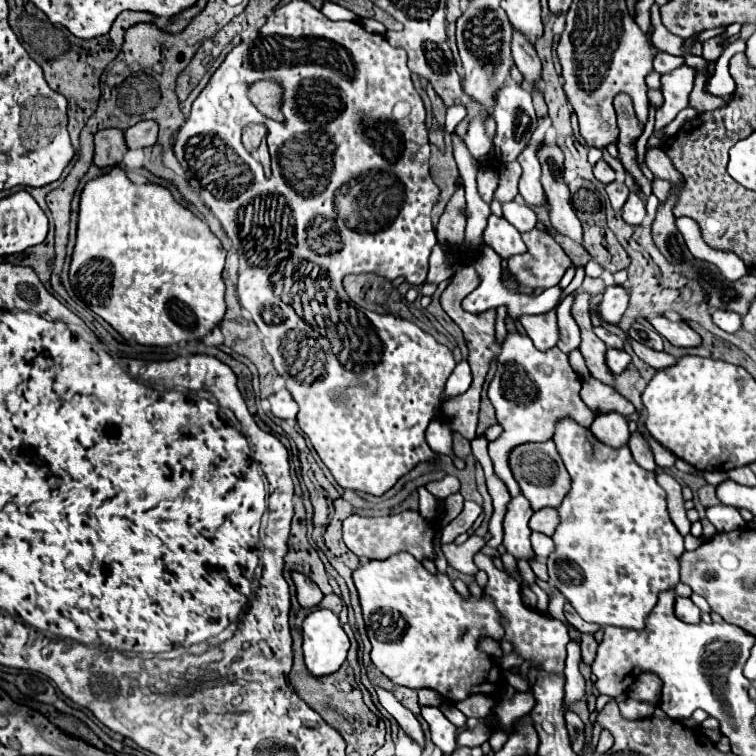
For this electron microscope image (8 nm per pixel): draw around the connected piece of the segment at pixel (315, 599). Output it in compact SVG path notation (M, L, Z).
M292 573L292 579L296 583L296 597L298 597L298 603L304 607L304 609L312 609L312 607L318 607L320 601L324 599L322 591L318 589L318 585L302 575L302 573Z

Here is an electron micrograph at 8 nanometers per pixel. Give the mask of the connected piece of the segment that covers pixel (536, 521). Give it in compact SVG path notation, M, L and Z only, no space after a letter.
M552 507L538 509L538 511L534 511L532 517L530 517L530 529L532 529L532 531L546 533L546 535L552 535L558 523L560 523L560 521L558 521L558 513L556 513L556 509L552 509Z

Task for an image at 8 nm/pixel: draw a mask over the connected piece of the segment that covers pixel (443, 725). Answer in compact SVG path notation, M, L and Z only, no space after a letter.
M422 707L422 717L430 725L432 743L442 749L444 755L450 755L456 749L456 727L446 719L438 707Z

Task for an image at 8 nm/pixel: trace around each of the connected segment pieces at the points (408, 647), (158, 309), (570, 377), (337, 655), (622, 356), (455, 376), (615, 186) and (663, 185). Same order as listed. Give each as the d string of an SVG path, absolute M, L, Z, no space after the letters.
M398 553L384 561L368 561L360 565L352 577L360 595L368 639L372 643L372 655L370 655L372 663L392 683L404 685L410 689L430 687L438 691L444 699L454 703L474 693L484 693L484 695L496 693L494 681L504 681L502 671L500 667L496 667L496 663L488 655L476 649L476 643L482 635L490 635L494 639L502 637L500 617L488 597L480 597L480 599L470 597L468 601L464 601L456 593L448 575L428 573L424 565L416 561L410 553Z
M112 167L110 171L102 173L96 179L90 179L80 195L80 209L78 209L78 231L76 231L76 247L72 253L72 263L70 263L70 283L74 293L96 313L100 315L106 323L110 323L124 339L134 339L136 343L142 345L160 345L160 347L168 347L172 343L180 343L180 341L200 341L206 337L208 331L212 331L224 317L226 311L226 303L224 303L224 279L222 279L222 271L224 271L224 259L226 259L226 251L220 243L220 239L210 231L210 227L206 225L206 221L198 219L188 207L180 205L172 193L158 183L144 183L144 185L136 185L130 181L130 177L126 175L124 169L120 167Z
M519 332L515 334L507 333L507 337L502 344L502 351L498 355L496 377L492 379L492 383L488 387L488 397L490 397L490 401L496 409L496 419L504 427L504 433L488 445L488 451L490 451L490 459L494 463L494 473L504 481L504 485L508 487L512 497L522 493L516 479L512 477L512 471L508 469L508 453L510 453L512 447L516 447L520 443L526 443L526 441L548 441L552 437L552 425L556 423L556 417L570 415L570 417L576 417L576 421L580 421L580 425L592 425L596 413L588 405L584 405L584 401L580 399L580 385L582 385L582 381L572 371L566 353L560 353L560 349L538 351L529 337L522 337Z
M328 609L312 611L302 625L304 659L312 675L332 675L346 661L350 639L344 633L340 619Z
M608 349L606 351L606 363L614 375L620 375L622 369L628 367L630 355L626 351L620 351L620 349Z
M460 361L454 369L454 373L448 377L446 381L446 387L444 387L444 393L442 393L442 401L446 399L452 399L460 393L464 393L468 387L470 387L470 381L472 381L472 375L470 375L470 365L466 361Z
M614 181L614 183L606 185L606 193L608 193L608 197L610 197L610 203L612 203L614 211L620 211L620 209L624 207L626 199L628 199L630 189L628 189L622 181Z
M654 179L654 181L652 181L652 193L654 193L660 201L664 201L664 199L668 197L668 193L670 193L670 185L668 185L668 181Z

